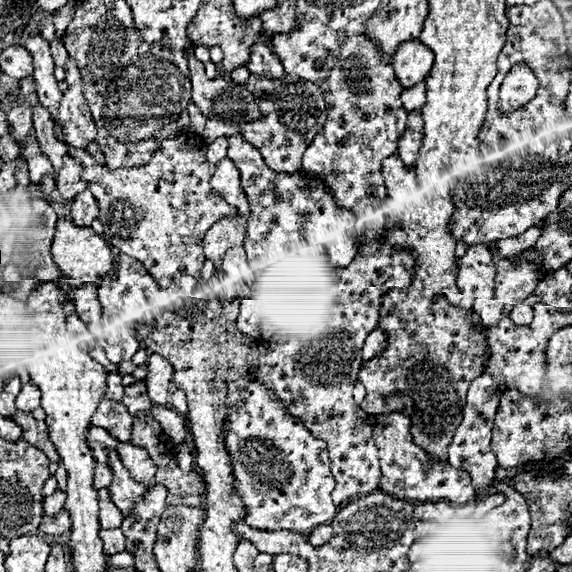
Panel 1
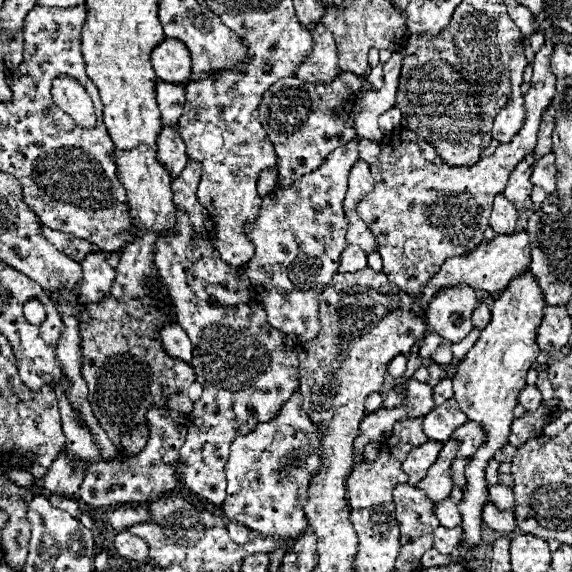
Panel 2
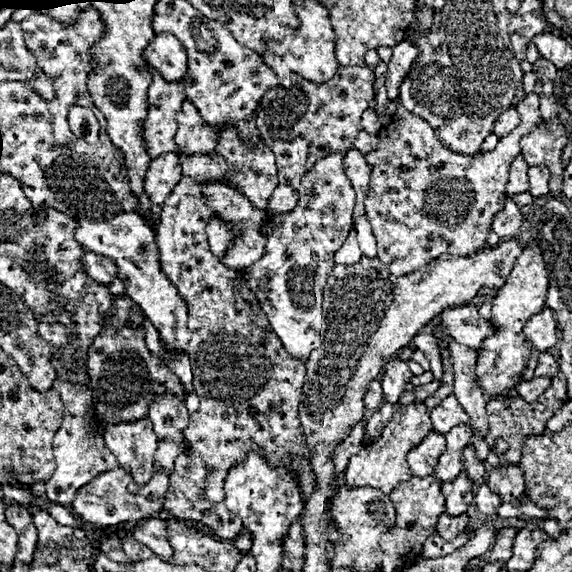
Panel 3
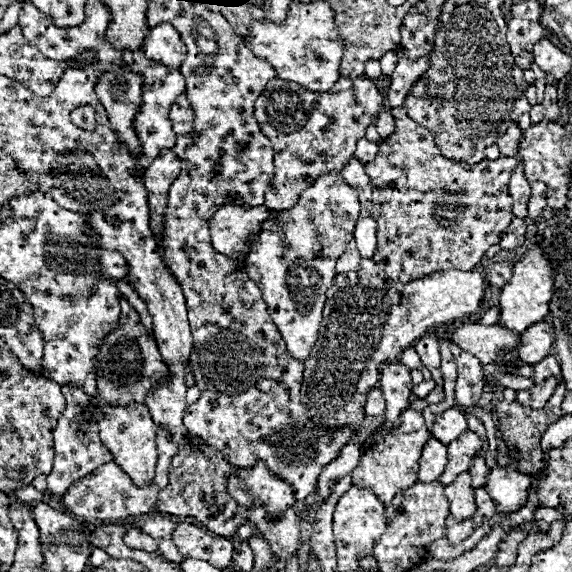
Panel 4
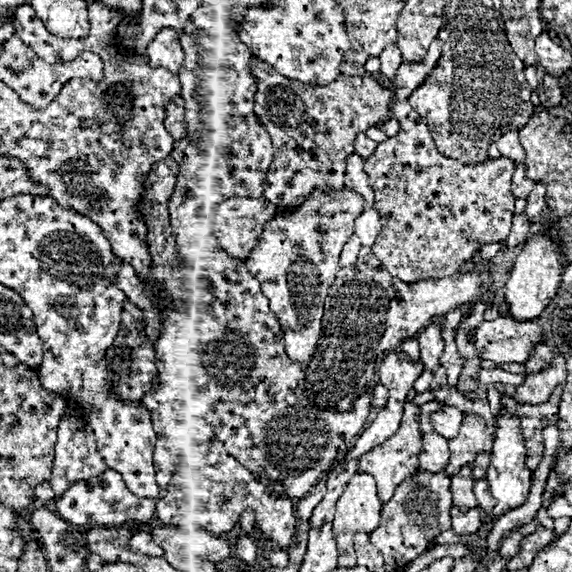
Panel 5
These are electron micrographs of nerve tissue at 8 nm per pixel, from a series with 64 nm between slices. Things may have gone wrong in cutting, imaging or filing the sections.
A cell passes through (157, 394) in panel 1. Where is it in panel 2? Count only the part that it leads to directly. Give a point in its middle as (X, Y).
(397, 369)

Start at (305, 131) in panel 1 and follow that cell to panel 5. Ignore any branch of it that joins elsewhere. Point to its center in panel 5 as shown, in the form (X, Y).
(313, 128)

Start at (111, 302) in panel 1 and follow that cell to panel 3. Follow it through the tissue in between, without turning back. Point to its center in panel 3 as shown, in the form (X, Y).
(463, 325)

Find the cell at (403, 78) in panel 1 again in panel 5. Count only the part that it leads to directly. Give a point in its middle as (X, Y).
(165, 51)

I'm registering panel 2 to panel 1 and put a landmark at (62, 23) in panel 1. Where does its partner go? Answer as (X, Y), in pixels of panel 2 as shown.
(524, 25)

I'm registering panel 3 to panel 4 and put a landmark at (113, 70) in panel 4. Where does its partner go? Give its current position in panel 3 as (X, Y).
(114, 78)

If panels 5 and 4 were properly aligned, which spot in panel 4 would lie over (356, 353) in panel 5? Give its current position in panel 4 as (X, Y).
(356, 358)

